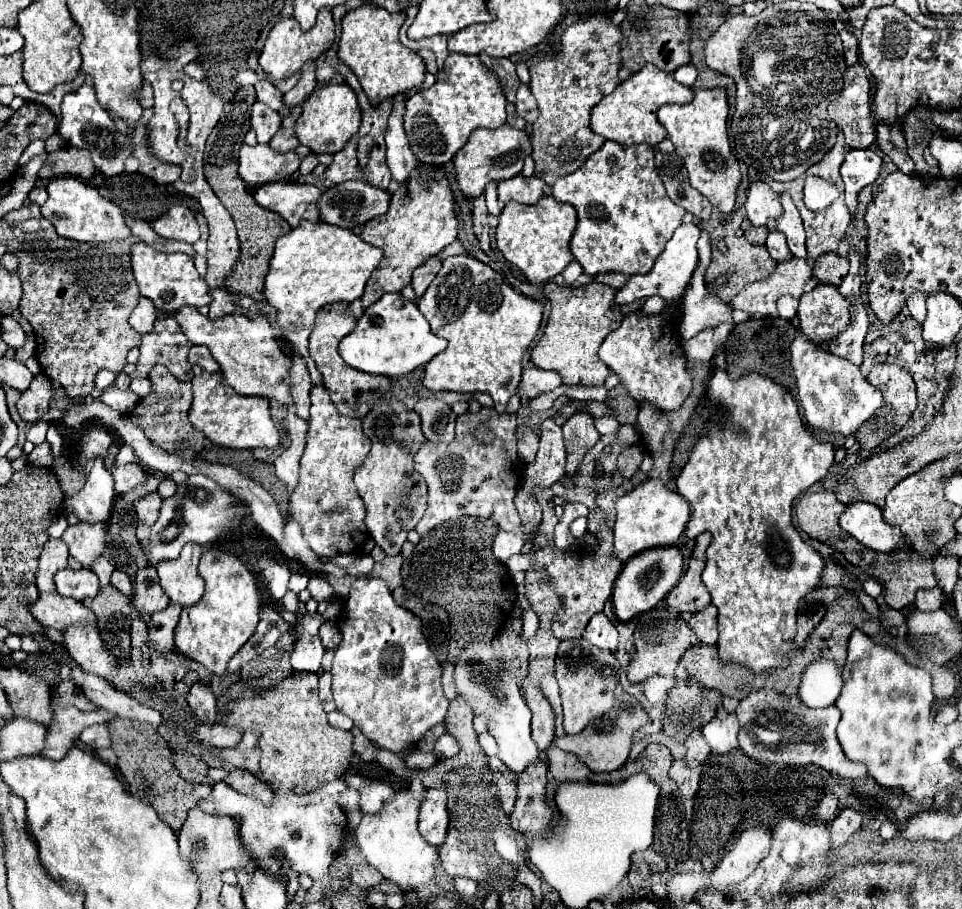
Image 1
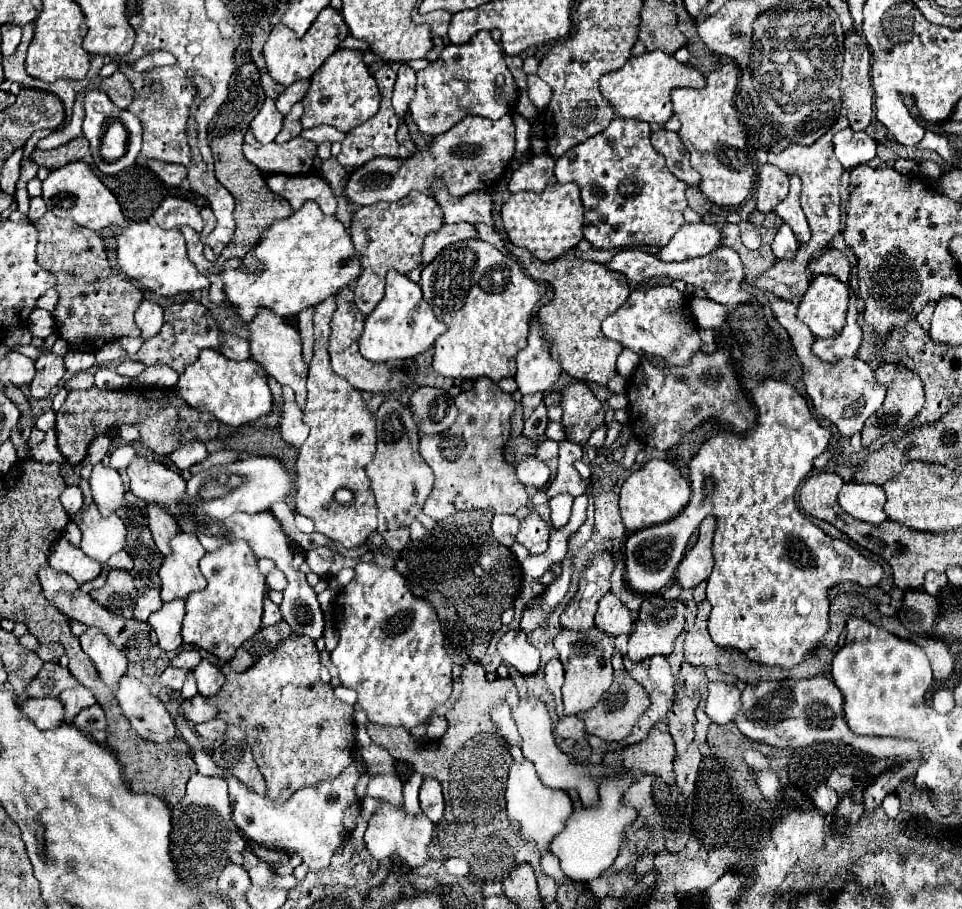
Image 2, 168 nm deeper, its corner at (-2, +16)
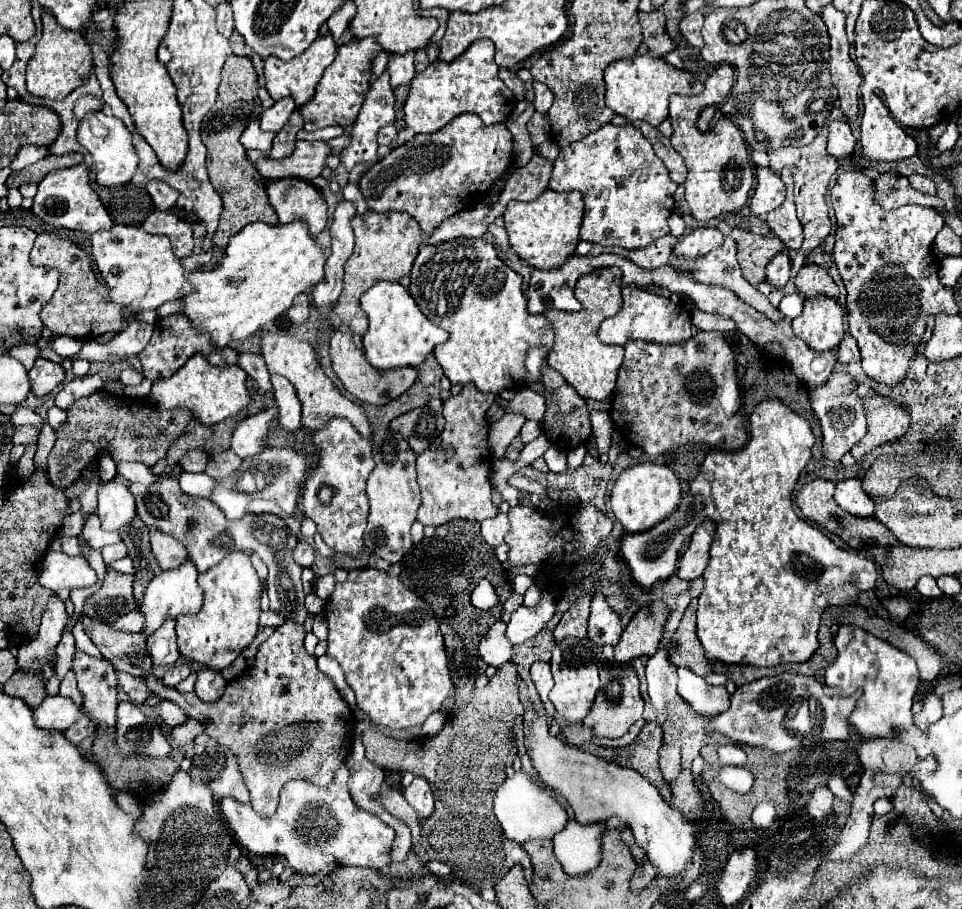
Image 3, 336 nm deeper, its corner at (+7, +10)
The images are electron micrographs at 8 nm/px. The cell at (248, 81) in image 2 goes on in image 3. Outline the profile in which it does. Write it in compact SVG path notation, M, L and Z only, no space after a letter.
M230 56L222 68L222 82L218 88L216 106L204 116L202 122L202 142L208 148L208 174L214 182L214 188L222 196L224 212L220 216L218 230L214 234L214 242L224 250L228 238L242 230L246 224L262 220L266 224L278 224L274 208L268 204L264 178L258 174L254 164L250 164L246 156L246 148L240 144L242 130L256 118L260 118L262 106L258 98L258 76L252 62L244 56Z

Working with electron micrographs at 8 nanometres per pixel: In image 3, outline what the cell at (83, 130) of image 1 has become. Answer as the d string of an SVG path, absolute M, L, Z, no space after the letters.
M102 110L88 114L78 128L78 142L92 154L92 170L96 172L96 182L102 186L128 184L138 168L138 154L132 146L132 134L122 120L106 116Z

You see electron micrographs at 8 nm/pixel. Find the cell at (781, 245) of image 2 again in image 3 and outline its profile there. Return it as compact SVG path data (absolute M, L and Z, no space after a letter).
M786 252L778 254L778 258L774 258L770 264L768 264L768 274L766 274L766 282L774 288L784 288L786 282L788 282L788 276L790 276L790 258Z

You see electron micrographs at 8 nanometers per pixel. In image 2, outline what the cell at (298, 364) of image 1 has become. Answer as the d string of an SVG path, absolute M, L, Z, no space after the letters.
M307 308L299 314L299 334L303 344L303 360L309 366L313 358L313 308Z

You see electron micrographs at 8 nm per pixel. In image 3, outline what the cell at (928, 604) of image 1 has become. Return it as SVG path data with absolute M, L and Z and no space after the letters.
M922 576L916 584L916 590L924 596L924 598L938 598L942 594L942 590L938 588L936 580L932 576Z

